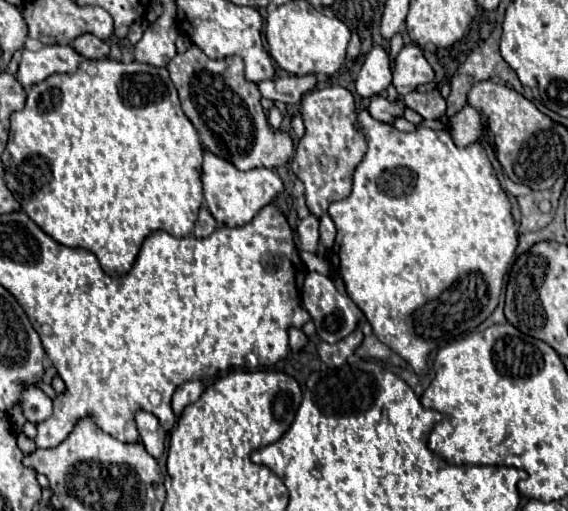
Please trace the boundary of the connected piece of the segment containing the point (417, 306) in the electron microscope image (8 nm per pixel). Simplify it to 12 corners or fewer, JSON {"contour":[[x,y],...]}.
{"contour":[[367,137],[331,259],[375,337],[427,373],[514,262],[479,143]]}

